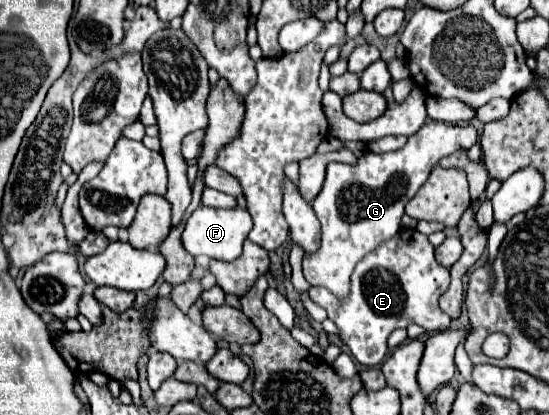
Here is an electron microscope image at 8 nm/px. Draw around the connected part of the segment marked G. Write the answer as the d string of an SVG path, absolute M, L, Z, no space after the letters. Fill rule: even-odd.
M428 122L408 138L404 148L396 152L368 152L364 158L358 158L356 166L330 162L324 188L312 202L322 224L322 244L316 254L304 256L302 260L304 278L310 286L324 286L336 298L346 298L346 294L350 294L350 276L356 264L382 242L398 234L406 202L428 180L438 160L458 150L468 150L476 140L476 128L470 124L456 126L446 122Z

